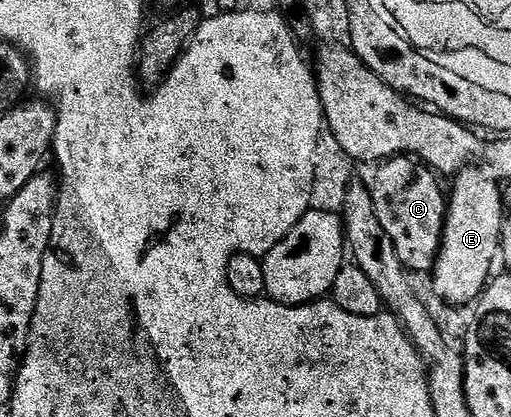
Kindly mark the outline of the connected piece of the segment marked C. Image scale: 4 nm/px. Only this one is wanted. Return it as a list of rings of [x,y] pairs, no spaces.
[[[414,155],[387,157],[375,169],[378,170],[374,173],[374,182],[369,182],[368,188],[380,224],[384,226],[384,231],[388,231],[388,239],[392,239],[392,247],[396,247],[396,255],[400,255],[407,270],[415,274],[416,272],[429,274],[438,259],[438,248],[442,245],[442,229],[446,225],[448,197],[444,189],[442,193],[442,185],[438,182],[439,174]]]

